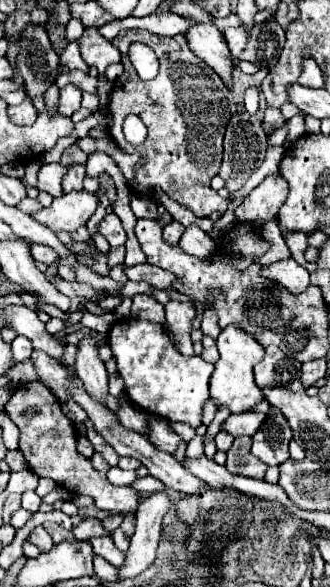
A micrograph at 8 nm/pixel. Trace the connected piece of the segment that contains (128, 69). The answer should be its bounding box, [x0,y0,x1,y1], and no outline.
[109,30,235,218]

